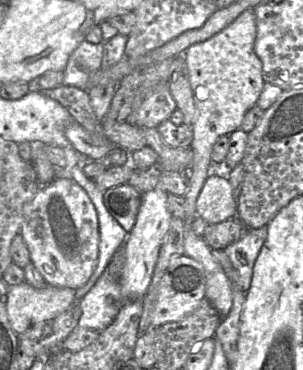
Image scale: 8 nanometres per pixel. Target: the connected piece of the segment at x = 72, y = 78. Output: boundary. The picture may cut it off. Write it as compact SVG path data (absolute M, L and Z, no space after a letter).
M85 39L72 52L64 70L63 85L74 86L82 90L89 90L89 80L101 68L104 43L93 44Z

